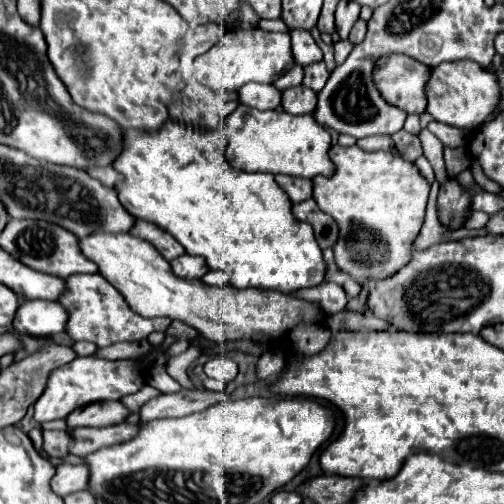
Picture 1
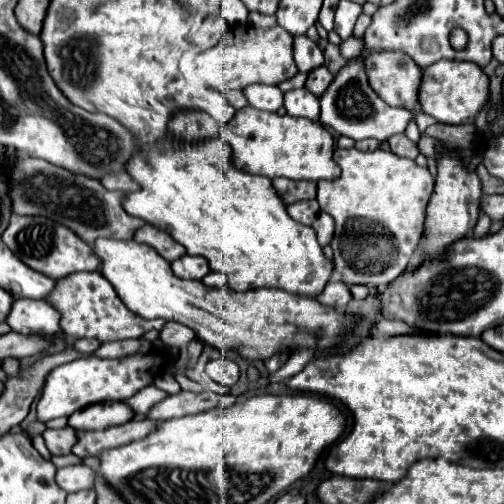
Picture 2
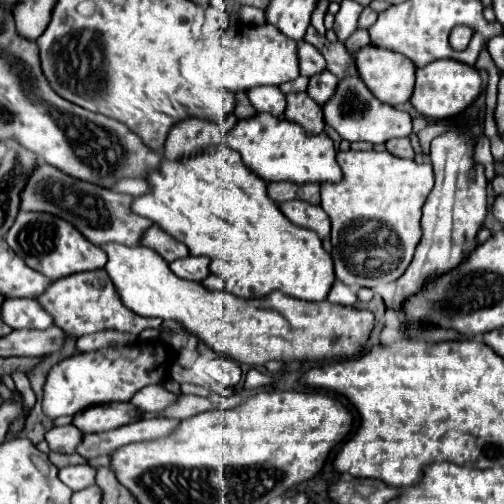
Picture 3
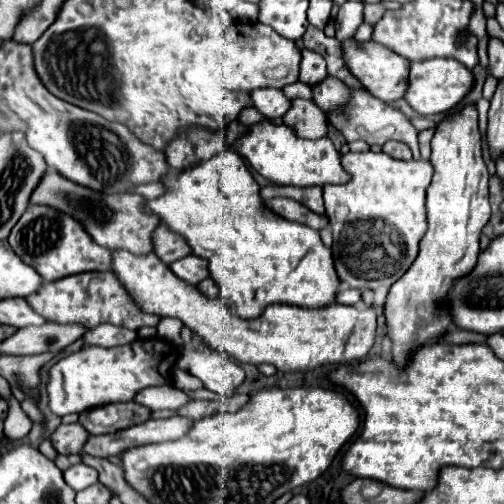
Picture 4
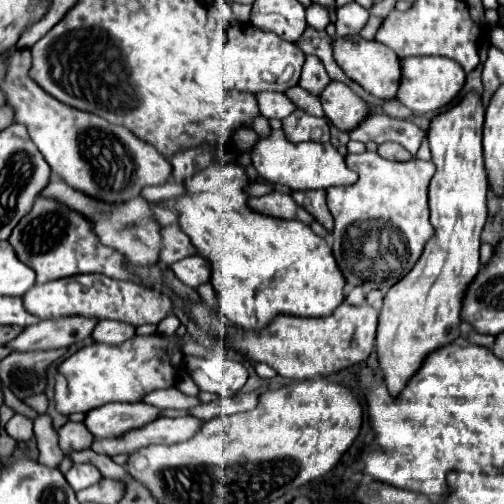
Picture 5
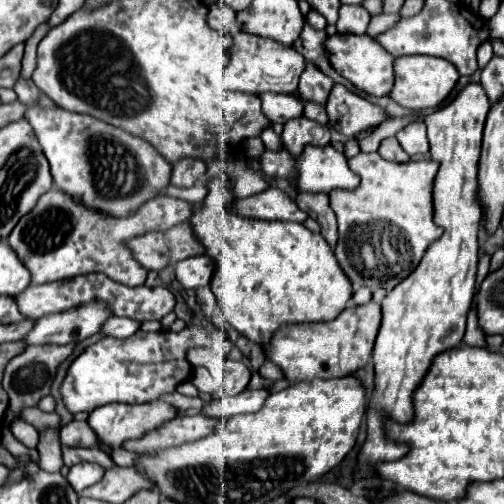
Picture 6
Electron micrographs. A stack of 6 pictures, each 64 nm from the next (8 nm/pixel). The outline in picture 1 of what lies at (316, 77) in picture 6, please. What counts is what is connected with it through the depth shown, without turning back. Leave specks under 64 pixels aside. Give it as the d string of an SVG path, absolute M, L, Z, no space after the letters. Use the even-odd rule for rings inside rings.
M296 28L296 32L290 32L290 36L292 36L294 60L300 66L306 66L306 64L322 60L322 50L318 48L318 44L314 42L314 38L312 38L312 34L308 30Z

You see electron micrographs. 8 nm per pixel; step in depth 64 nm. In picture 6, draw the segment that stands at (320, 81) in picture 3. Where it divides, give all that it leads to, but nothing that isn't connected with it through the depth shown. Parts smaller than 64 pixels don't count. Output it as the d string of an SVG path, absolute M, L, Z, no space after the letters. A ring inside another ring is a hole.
M334 84L328 94L326 112L330 126L348 138L354 138L358 132L386 120L386 112L380 106L370 104L366 98L354 94L342 84Z

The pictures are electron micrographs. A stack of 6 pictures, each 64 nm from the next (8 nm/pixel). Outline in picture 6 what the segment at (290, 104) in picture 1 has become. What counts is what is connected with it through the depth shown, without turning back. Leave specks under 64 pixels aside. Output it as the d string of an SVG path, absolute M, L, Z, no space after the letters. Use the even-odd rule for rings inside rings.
M300 116L284 124L282 142L292 154L300 154L306 144L314 144L314 146L330 144L330 128L320 122L308 120L306 116Z

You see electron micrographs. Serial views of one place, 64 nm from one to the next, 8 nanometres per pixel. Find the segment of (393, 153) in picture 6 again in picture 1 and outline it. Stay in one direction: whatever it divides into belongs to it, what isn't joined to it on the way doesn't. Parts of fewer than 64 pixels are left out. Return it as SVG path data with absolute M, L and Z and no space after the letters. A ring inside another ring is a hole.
M400 130L396 134L392 134L392 140L396 144L396 150L400 152L400 156L408 162L416 162L416 158L420 158L424 154L422 150L422 144L420 144L420 138L406 132L406 130Z

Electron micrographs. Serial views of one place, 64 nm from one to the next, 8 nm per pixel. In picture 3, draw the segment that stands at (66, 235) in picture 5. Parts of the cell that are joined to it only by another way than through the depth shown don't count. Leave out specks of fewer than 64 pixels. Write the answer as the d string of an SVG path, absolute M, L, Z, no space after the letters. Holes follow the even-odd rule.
M18 212L12 228L6 234L8 246L34 270L42 272L50 280L70 276L76 272L98 270L106 264L106 254L98 246L84 240L84 236L68 222L42 212Z

